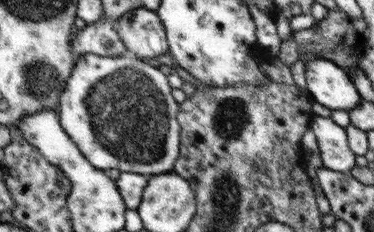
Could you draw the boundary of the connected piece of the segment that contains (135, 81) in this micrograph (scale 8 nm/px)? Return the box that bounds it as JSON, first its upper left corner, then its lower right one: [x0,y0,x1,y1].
[57,53,181,175]

